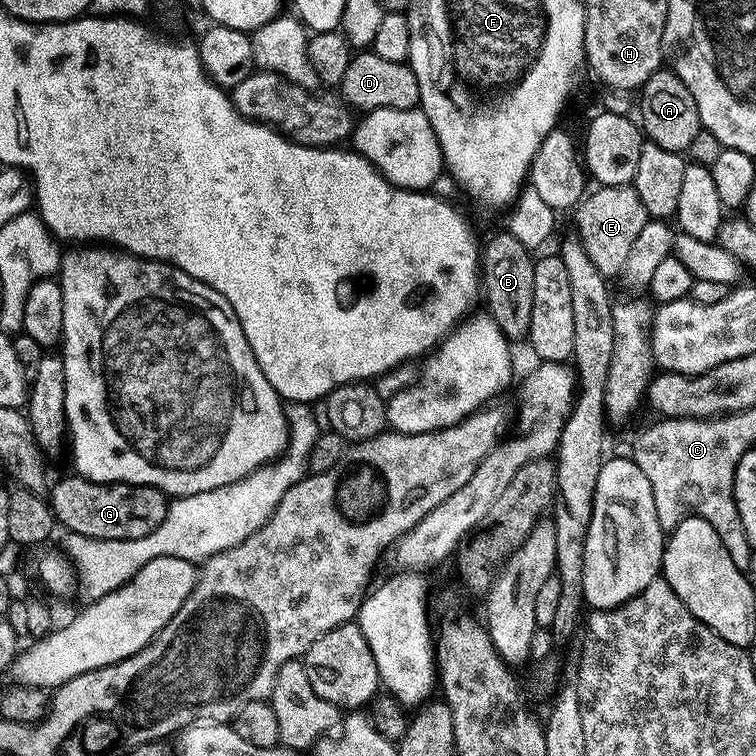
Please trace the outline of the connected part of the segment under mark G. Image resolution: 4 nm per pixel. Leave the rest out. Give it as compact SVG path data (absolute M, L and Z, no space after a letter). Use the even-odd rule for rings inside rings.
M79 474L71 475L62 477L57 484L55 481L50 488L51 510L60 528L86 538L133 540L146 538L150 530L158 530L158 526L162 526L170 500L154 486L99 484Z

